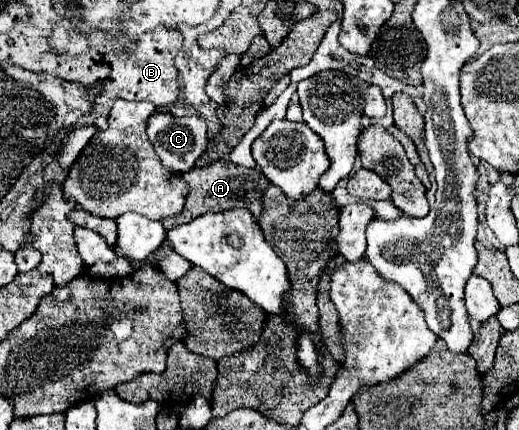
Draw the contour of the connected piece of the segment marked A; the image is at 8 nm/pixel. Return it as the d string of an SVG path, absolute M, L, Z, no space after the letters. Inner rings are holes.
M216 161L208 167L194 167L192 171L184 173L184 181L190 185L190 193L186 197L186 207L180 215L174 215L172 219L164 219L162 225L166 229L172 229L182 223L190 223L192 219L204 215L204 213L216 213L216 211L226 211L234 207L246 207L254 217L260 217L262 213L262 201L256 199L256 193L262 195L266 187L270 185L268 179L258 171L258 169L246 169L240 165L234 165L230 161Z

